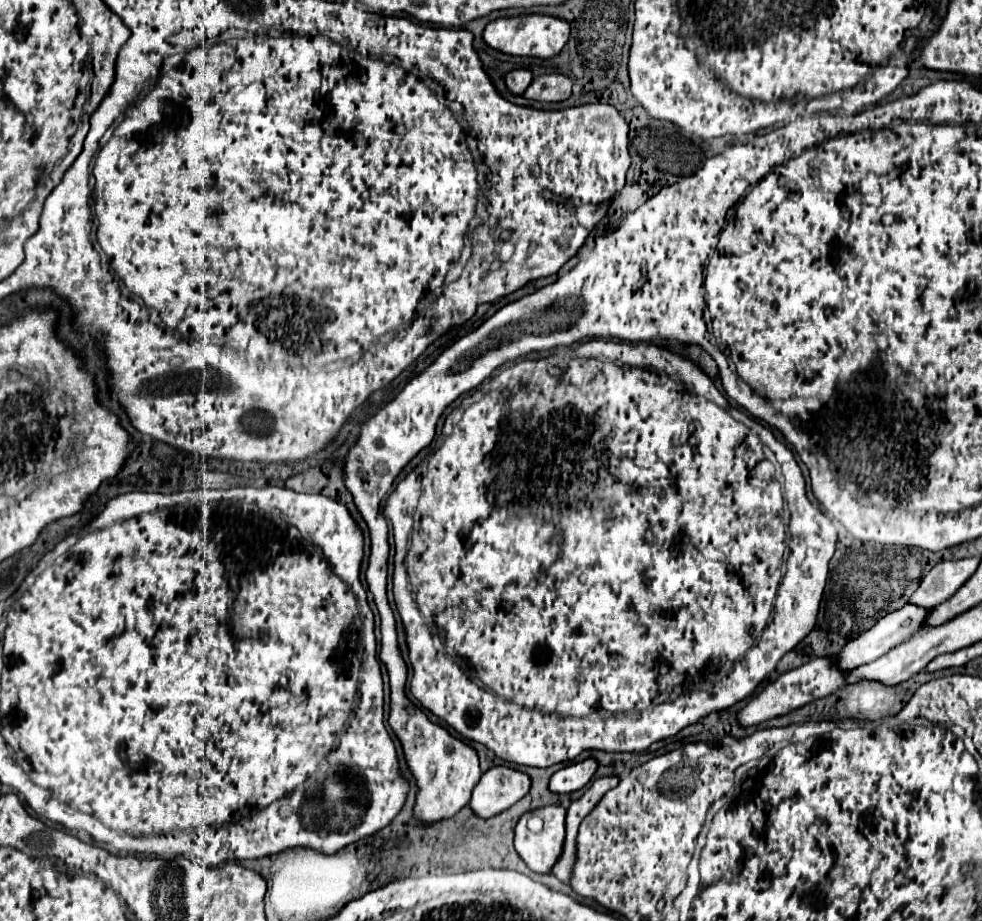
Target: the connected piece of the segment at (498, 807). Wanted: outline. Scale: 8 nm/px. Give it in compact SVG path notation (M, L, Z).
M498 765L488 769L480 777L468 805L474 815L478 815L480 819L488 819L520 801L528 793L528 789L530 779L524 773L506 765Z

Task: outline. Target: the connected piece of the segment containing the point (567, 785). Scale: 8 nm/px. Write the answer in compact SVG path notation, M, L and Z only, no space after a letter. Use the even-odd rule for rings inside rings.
M586 759L580 763L572 763L560 771L556 771L548 783L552 793L572 793L582 789L594 775L598 763L594 759Z

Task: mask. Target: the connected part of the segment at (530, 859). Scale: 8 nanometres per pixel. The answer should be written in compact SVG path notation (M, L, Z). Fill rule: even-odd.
M548 805L534 811L528 811L520 817L514 827L514 847L522 861L536 873L550 873L550 865L558 861L558 853L562 853L564 841L564 817L566 809L560 805ZM538 815L544 821L540 833L532 833L526 827L526 821Z

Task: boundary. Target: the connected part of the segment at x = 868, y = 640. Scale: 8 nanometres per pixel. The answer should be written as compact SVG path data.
M904 605L902 609L888 613L888 615L882 617L872 629L868 629L868 631L862 633L862 635L858 635L858 637L852 639L850 643L846 643L846 645L840 649L840 653L834 655L836 667L838 667L838 669L844 669L844 671L850 671L850 669L856 669L856 667L860 667L860 665L866 665L866 663L870 663L870 661L882 657L882 655L888 653L894 645L900 645L902 641L906 641L906 637L912 637L916 631L920 631L926 613L928 613L928 609L918 609L916 605Z

